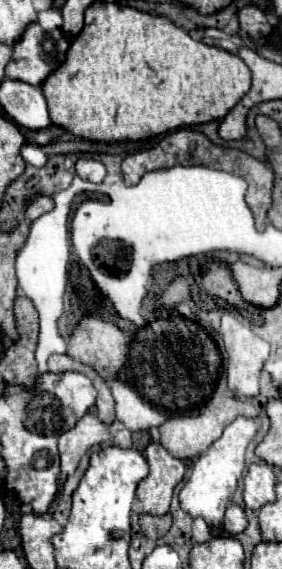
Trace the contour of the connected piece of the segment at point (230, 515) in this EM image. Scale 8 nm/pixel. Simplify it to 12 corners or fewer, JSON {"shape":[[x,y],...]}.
{"shape":[[231,504],[225,512],[223,528],[239,534],[247,528],[241,506]]}

